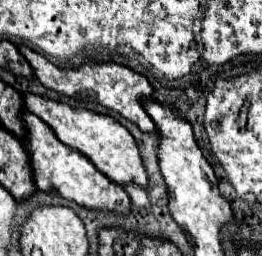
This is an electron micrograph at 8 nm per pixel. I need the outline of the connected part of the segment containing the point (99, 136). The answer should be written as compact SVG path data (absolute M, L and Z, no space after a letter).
M24 93L22 101L24 101L24 107L30 113L38 115L44 123L50 125L50 129L56 133L56 137L64 145L68 145L68 147L80 151L82 155L86 155L114 183L118 183L118 185L136 183L140 187L148 185L146 171L144 171L144 165L142 165L142 157L138 153L136 141L130 135L130 131L124 125L120 125L116 119L112 119L110 115L90 111L90 109L70 107L70 105L64 105L64 103L34 95L34 93Z

